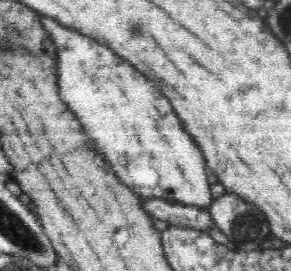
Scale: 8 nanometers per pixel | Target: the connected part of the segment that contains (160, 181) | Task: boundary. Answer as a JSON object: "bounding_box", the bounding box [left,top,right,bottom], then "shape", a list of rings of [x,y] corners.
{"bounding_box":[41,16,212,208],"shape":[[[41,16],[41,23],[43,24],[43,29],[49,34],[51,42],[53,42],[54,49],[57,53],[57,83],[59,88],[59,93],[61,99],[67,104],[67,107],[75,114],[75,117],[82,124],[82,128],[87,136],[90,136],[90,140],[94,141],[98,152],[100,152],[104,162],[112,164],[114,168],[114,173],[117,178],[120,179],[125,186],[128,186],[132,191],[138,196],[144,199],[161,199],[161,200],[175,200],[176,202],[183,205],[194,205],[201,208],[209,208],[212,201],[210,184],[206,177],[206,164],[202,162],[202,150],[198,150],[198,146],[194,146],[194,140],[182,130],[182,124],[178,122],[178,116],[176,114],[168,114],[168,112],[174,112],[170,110],[170,102],[166,102],[166,98],[156,90],[154,82],[146,80],[136,67],[132,64],[128,64],[124,58],[114,54],[113,50],[110,50],[108,46],[100,44],[100,42],[94,40],[94,38],[88,38],[88,35],[82,36],[80,31],[72,30],[72,28],[64,28],[62,23],[56,22],[55,18],[50,18],[48,16]]]}

